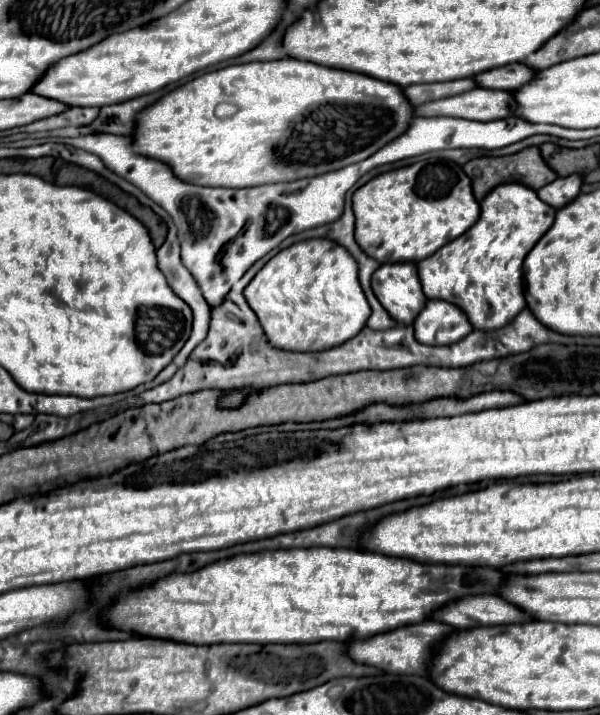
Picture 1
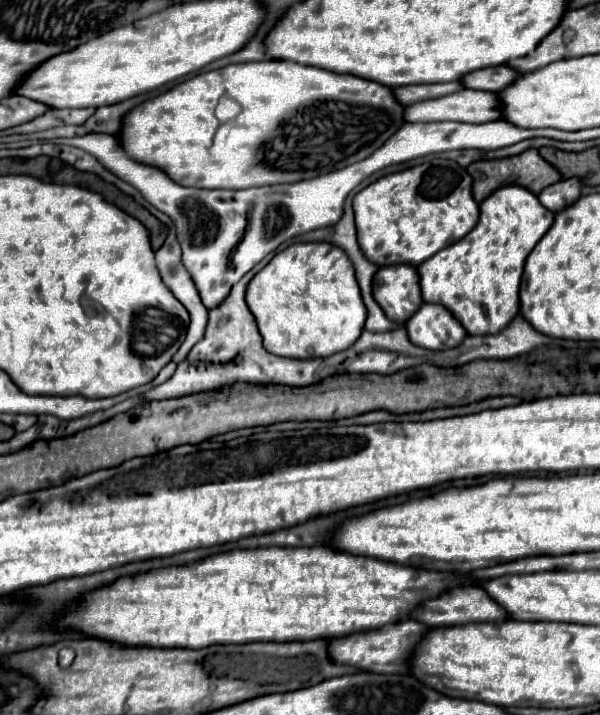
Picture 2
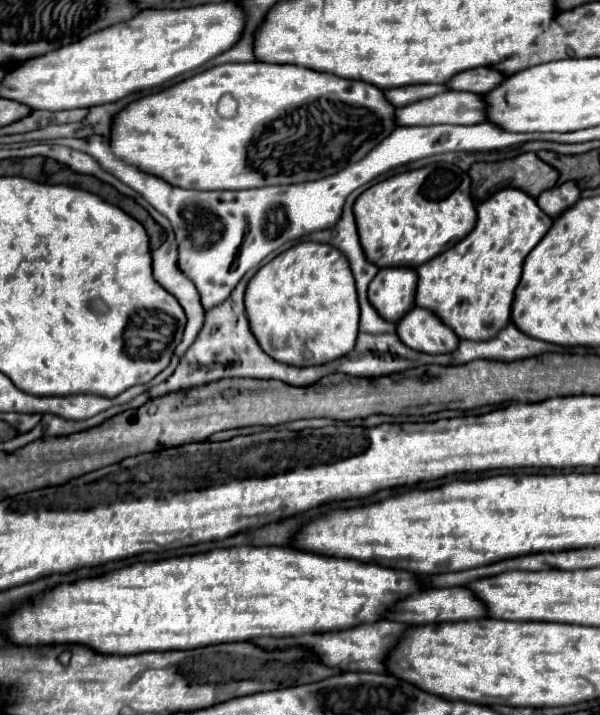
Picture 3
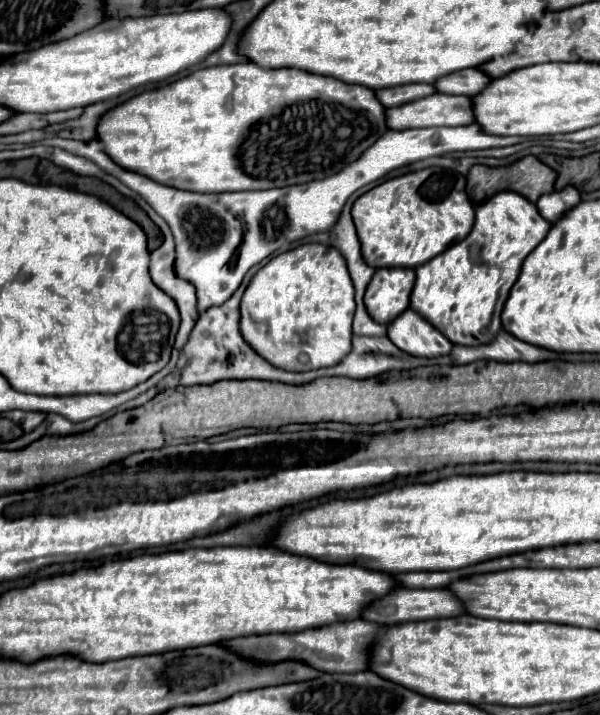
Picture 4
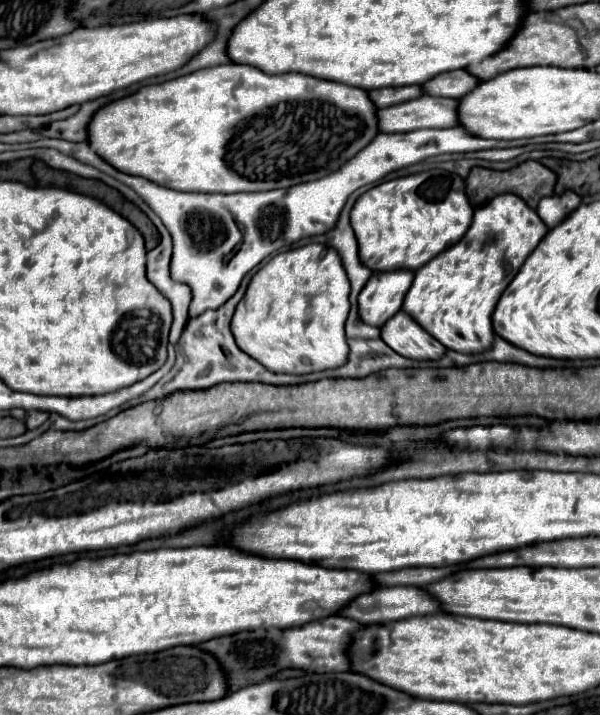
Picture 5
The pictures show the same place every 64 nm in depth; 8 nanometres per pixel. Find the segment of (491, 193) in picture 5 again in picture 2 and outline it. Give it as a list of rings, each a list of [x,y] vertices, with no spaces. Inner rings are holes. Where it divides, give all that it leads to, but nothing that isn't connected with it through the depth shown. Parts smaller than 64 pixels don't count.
[[[526,150],[518,156],[510,156],[510,158],[502,158],[502,160],[478,160],[472,162],[468,168],[468,174],[472,176],[472,194],[476,202],[482,202],[486,196],[490,196],[496,188],[500,186],[508,186],[508,184],[516,184],[516,186],[524,186],[534,194],[540,194],[540,190],[544,190],[546,186],[558,182],[562,176],[558,174],[558,170],[554,166],[550,166],[540,154],[538,150]]]

